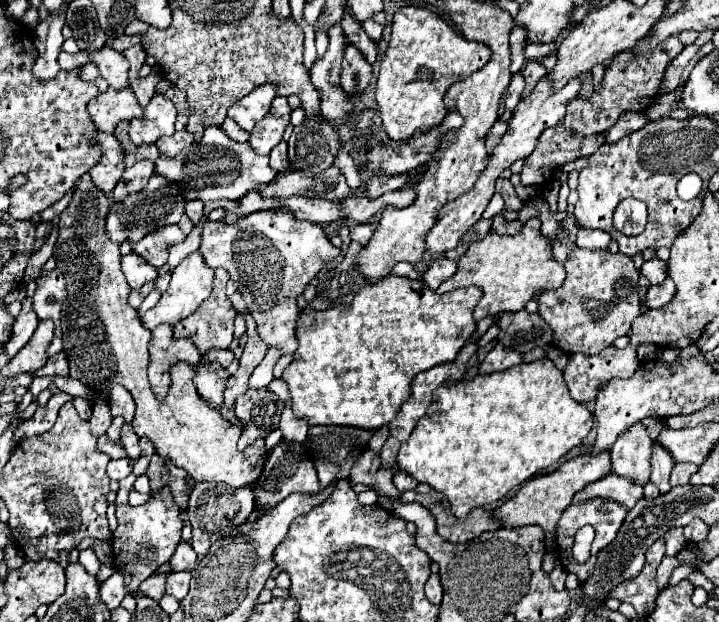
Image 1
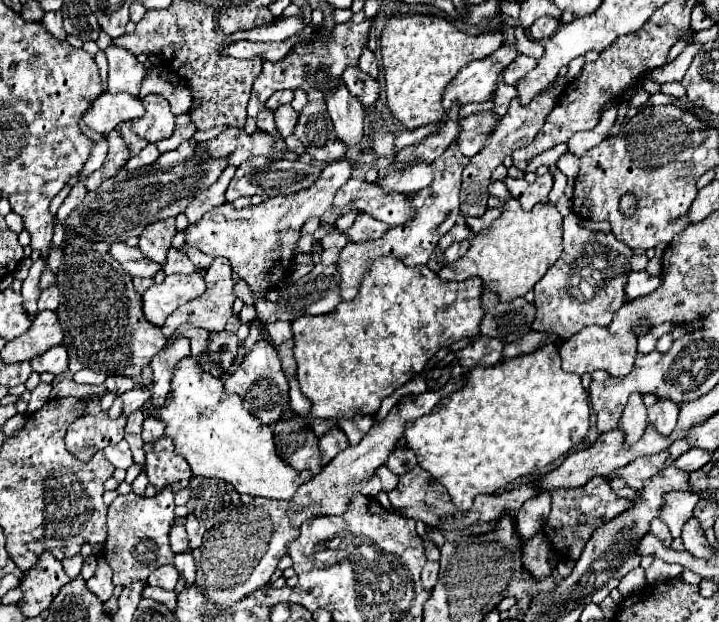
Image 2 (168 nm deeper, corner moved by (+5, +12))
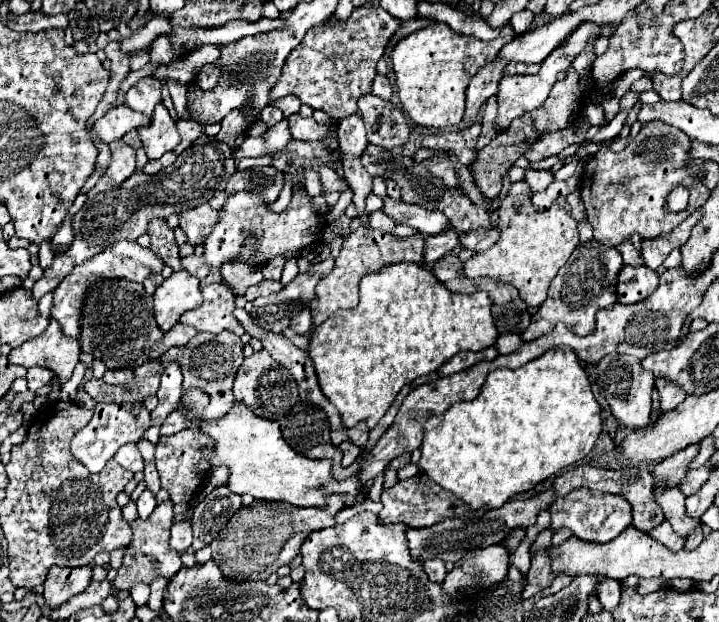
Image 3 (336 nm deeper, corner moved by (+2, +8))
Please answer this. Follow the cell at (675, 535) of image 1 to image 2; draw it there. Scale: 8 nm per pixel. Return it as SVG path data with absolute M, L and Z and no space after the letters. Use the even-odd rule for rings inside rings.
M668 492L666 494L666 504L662 508L660 518L668 524L674 538L680 536L680 530L682 530L684 522L690 518L698 500L700 498L690 492Z

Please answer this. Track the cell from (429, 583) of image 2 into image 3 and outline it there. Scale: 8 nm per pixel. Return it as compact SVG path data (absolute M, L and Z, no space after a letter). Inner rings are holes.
M427 560L425 564L423 564L423 568L425 568L425 572L427 572L427 576L429 576L429 580L431 582L437 582L437 584L441 584L443 580L445 580L445 574L447 574L447 570L445 570L445 564L443 564L443 560Z

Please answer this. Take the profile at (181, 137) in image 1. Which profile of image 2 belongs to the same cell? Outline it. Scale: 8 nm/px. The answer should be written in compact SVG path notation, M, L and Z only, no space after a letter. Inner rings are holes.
M188 114L176 116L176 130L174 130L174 134L172 134L170 138L166 138L166 140L156 142L156 146L158 146L158 150L160 150L160 152L176 150L182 142L190 140L190 138L194 136L194 132L196 132L196 128L194 128L194 122L190 120L190 116L188 116Z

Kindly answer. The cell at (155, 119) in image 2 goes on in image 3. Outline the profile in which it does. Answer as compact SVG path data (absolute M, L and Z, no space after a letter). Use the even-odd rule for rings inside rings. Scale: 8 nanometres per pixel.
M163 104L155 106L151 124L139 128L139 138L151 160L161 158L163 152L175 150L179 144L179 132L175 128L175 120L169 116L169 110Z

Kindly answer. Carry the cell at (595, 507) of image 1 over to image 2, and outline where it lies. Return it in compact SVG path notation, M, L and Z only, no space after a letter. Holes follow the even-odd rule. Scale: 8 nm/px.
M592 478L588 480L584 486L580 488L558 488L558 490L552 490L552 512L546 520L546 526L544 526L544 534L548 536L552 548L556 550L558 556L562 558L572 558L572 560L578 560L578 556L582 554L582 548L584 548L584 542L590 540L594 528L598 528L598 524L606 522L606 520L612 520L614 516L618 516L618 512L624 512L626 508L630 508L630 500L626 498L620 498L616 496L606 478ZM580 516L586 516L586 524L582 526L578 522Z

